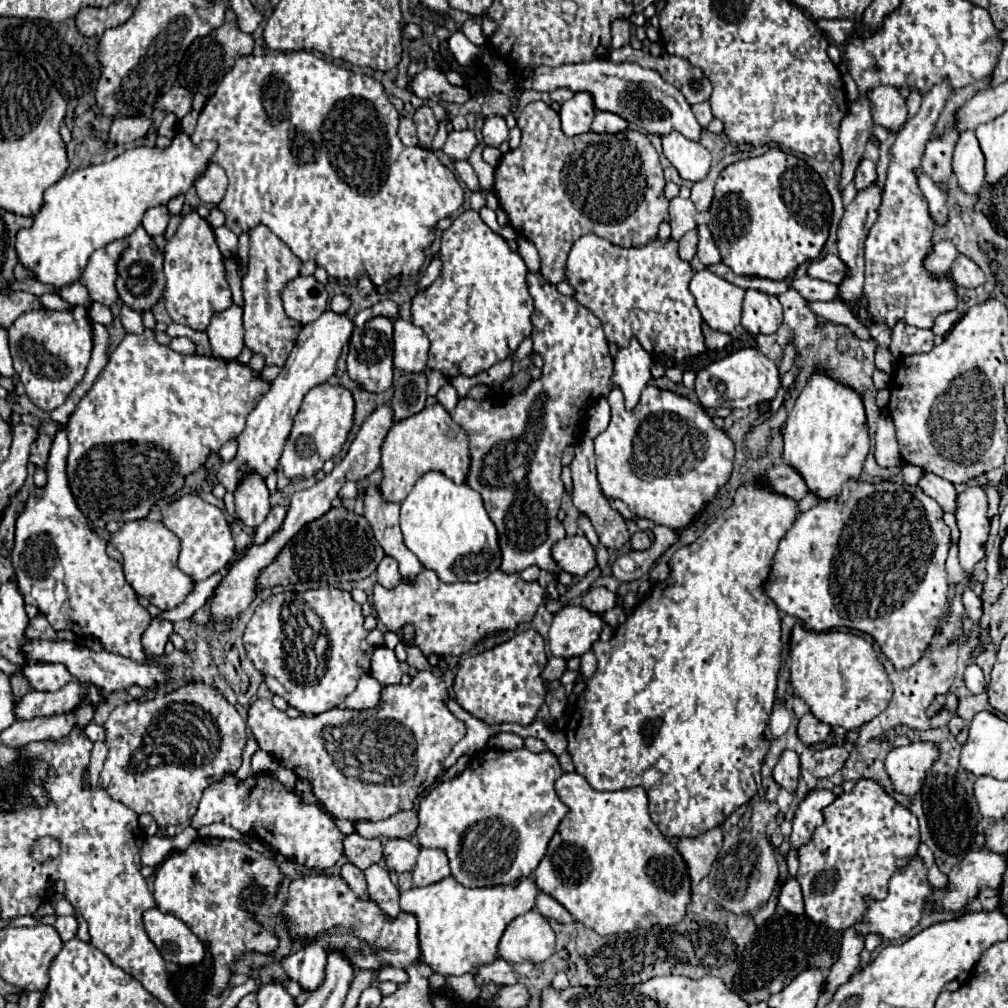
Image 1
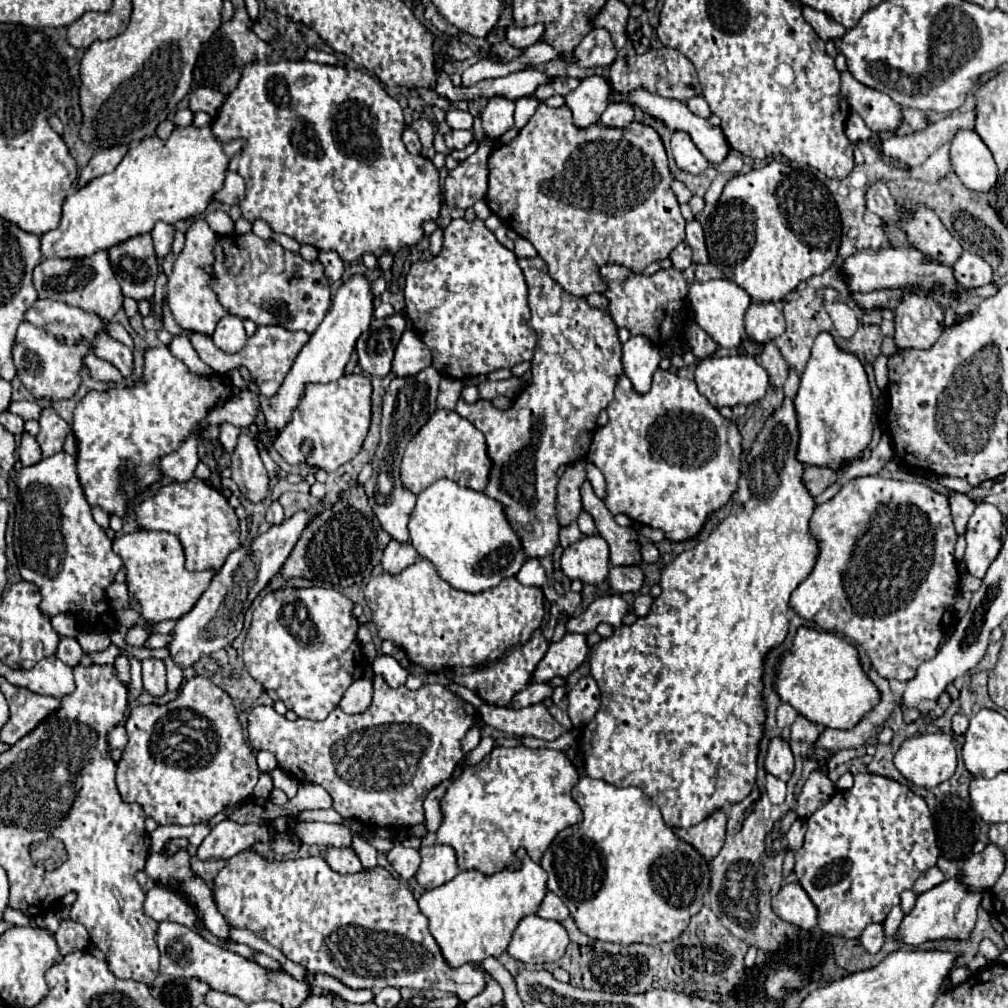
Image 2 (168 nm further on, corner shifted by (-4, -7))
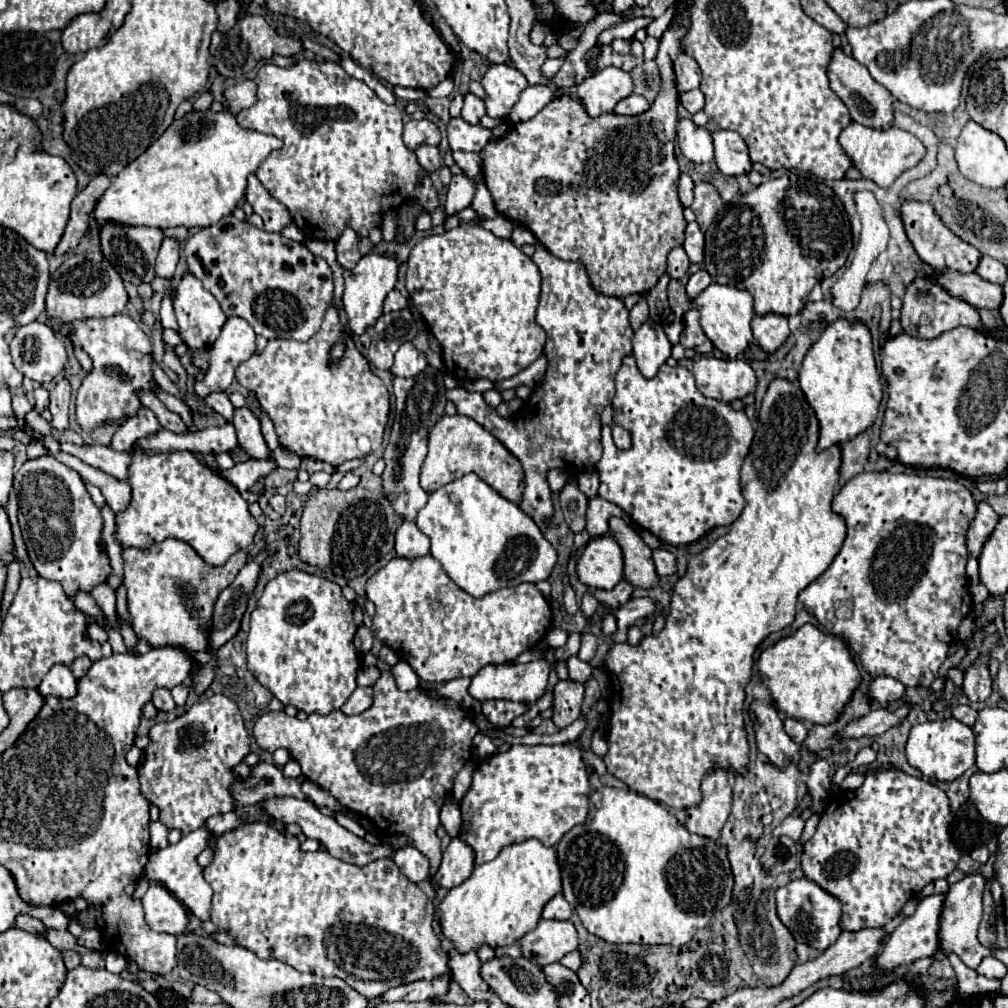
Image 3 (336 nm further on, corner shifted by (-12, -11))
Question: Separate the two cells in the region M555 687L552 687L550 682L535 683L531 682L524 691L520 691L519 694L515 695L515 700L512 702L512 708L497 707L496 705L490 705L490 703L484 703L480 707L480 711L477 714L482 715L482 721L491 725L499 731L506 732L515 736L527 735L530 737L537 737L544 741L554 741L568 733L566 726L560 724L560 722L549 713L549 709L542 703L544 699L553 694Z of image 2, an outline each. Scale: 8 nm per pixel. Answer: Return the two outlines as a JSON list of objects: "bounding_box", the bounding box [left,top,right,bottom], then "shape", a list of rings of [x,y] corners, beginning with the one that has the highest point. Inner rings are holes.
[{"bounding_box":[512,682,555,709],"shape":[[[531,682],[524,691],[520,691],[519,694],[515,695],[515,700],[512,702],[512,708],[522,709],[542,703],[547,697],[550,698],[554,689],[555,687],[552,687],[550,682]]]},{"bounding_box":[477,703,568,742],"shape":[[[484,703],[484,705],[480,707],[480,711],[477,711],[477,714],[479,713],[482,715],[481,720],[484,723],[491,725],[493,728],[495,727],[495,729],[499,729],[499,731],[511,734],[514,737],[530,735],[530,737],[537,737],[537,739],[550,742],[558,739],[560,735],[568,733],[566,726],[561,725],[560,722],[549,713],[549,709],[546,708],[544,703],[538,703],[522,709],[497,707],[496,705],[490,705],[490,703]]]}]

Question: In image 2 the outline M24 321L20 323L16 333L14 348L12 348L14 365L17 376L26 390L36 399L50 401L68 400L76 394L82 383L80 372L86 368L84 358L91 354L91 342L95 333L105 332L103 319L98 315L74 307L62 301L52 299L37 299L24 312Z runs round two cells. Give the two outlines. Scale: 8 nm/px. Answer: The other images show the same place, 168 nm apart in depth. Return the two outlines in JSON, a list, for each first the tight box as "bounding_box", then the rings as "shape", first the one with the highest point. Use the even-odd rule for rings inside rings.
[{"bounding_box":[24,299,105,344],"shape":[[[37,299],[24,312],[24,319],[69,344],[82,338],[92,342],[95,333],[105,332],[103,319],[98,315],[52,299]]]},{"bounding_box":[12,320,91,401],"shape":[[[24,320],[18,327],[12,353],[17,376],[31,396],[36,399],[63,401],[74,396],[81,386],[80,372],[86,368],[84,358],[91,354],[91,342],[82,338],[81,341],[69,344],[46,329]]]}]

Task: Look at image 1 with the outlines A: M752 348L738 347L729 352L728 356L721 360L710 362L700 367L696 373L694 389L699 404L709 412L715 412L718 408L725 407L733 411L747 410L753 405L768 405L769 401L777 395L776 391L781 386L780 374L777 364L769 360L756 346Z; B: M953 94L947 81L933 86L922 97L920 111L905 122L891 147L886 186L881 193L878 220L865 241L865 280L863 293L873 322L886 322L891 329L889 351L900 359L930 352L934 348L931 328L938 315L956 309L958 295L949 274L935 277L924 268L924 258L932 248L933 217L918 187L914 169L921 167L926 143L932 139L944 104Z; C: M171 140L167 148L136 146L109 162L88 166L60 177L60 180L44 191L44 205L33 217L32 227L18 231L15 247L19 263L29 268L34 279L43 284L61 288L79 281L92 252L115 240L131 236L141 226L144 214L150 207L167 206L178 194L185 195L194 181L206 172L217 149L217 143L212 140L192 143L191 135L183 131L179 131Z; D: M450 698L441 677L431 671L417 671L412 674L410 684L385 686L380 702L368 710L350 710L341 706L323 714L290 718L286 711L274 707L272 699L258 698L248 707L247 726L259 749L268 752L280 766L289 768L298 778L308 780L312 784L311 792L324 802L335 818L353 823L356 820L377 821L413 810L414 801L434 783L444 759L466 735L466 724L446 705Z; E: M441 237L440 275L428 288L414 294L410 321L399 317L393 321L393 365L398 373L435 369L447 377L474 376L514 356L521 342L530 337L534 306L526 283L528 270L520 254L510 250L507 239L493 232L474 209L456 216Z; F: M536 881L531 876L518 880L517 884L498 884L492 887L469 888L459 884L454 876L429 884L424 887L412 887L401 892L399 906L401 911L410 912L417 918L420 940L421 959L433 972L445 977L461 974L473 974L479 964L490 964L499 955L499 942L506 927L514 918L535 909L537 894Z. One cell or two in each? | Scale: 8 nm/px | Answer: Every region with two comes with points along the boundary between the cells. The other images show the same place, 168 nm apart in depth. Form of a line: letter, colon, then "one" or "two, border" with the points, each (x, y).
A: one
B: two, border (890, 328), (901, 319), (913, 326), (930, 329)
C: one
D: one
E: two, border (410, 320), (424, 332), (428, 339), (427, 368)
F: one

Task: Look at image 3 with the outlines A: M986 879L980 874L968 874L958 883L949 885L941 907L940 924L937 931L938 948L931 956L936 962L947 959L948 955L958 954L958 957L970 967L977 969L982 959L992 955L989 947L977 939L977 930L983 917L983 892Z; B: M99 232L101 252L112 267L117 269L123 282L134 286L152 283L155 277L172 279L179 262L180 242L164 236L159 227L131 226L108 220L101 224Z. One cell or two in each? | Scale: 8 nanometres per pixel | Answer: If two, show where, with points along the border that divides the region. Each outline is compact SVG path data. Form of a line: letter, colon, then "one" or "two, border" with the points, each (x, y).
A: one
B: two, border (165, 238), (161, 242), (155, 256), (153, 265), (155, 276)

